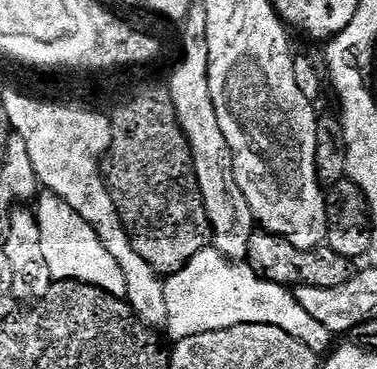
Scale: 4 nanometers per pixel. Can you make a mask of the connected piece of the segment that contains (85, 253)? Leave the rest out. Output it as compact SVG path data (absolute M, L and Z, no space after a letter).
M38 195L35 201L35 213L42 235L43 256L47 258L48 269L54 281L78 280L84 284L93 284L112 296L124 297L127 282L123 270L115 262L95 230L58 196Z

